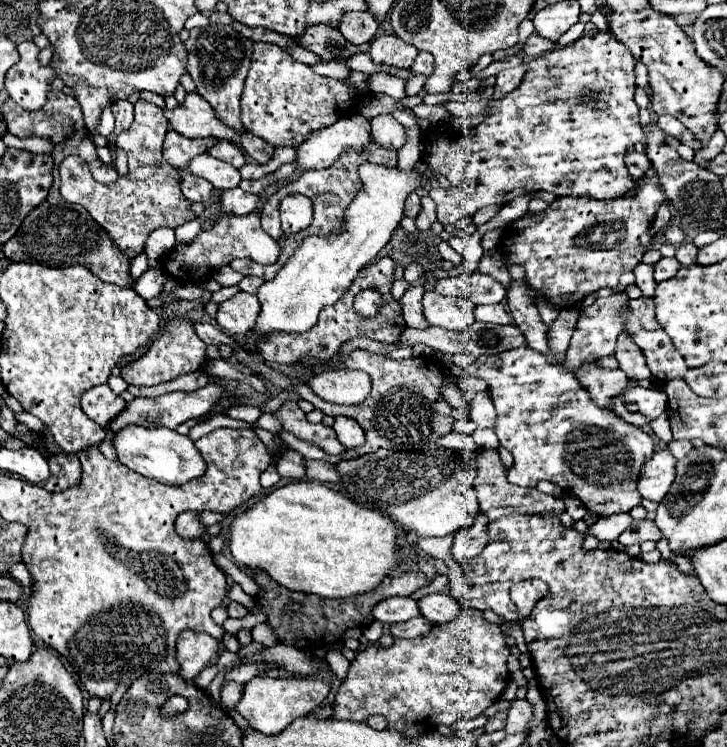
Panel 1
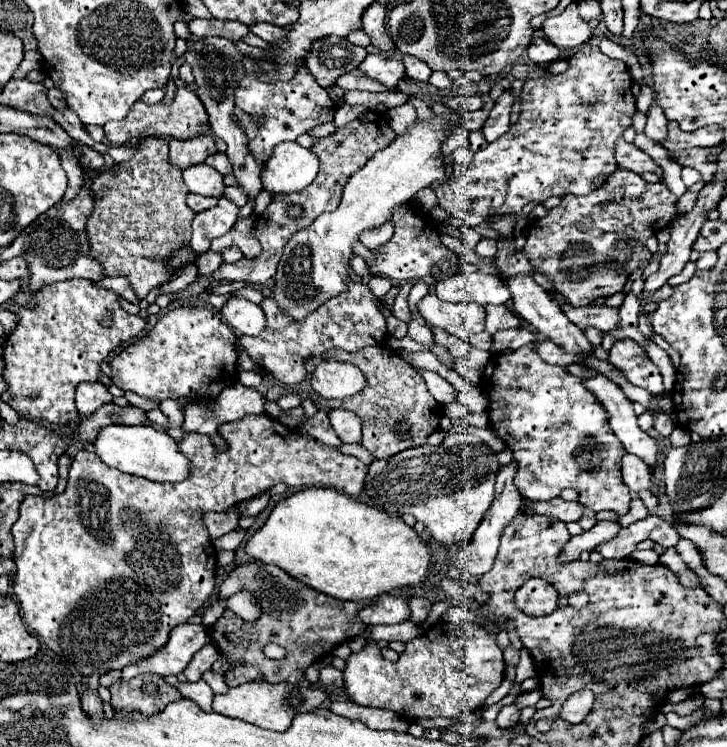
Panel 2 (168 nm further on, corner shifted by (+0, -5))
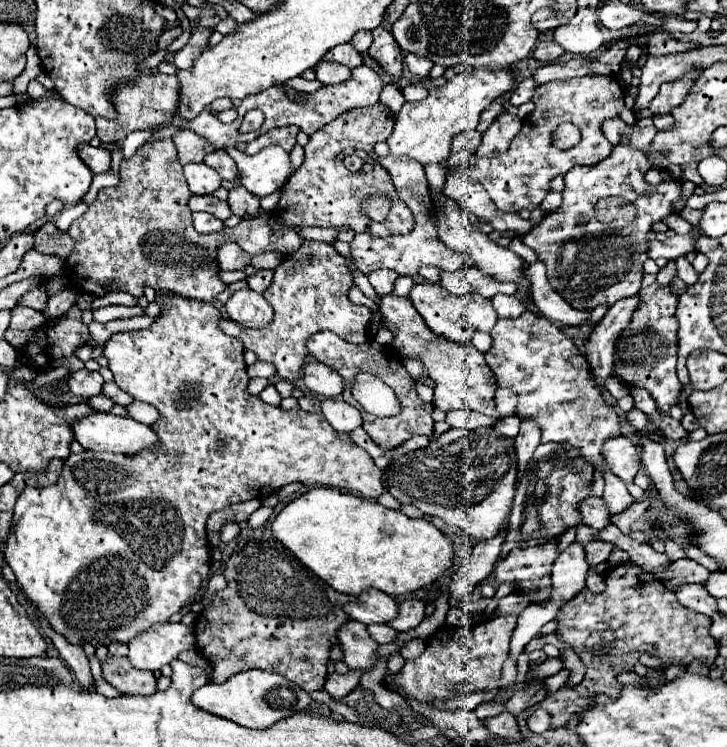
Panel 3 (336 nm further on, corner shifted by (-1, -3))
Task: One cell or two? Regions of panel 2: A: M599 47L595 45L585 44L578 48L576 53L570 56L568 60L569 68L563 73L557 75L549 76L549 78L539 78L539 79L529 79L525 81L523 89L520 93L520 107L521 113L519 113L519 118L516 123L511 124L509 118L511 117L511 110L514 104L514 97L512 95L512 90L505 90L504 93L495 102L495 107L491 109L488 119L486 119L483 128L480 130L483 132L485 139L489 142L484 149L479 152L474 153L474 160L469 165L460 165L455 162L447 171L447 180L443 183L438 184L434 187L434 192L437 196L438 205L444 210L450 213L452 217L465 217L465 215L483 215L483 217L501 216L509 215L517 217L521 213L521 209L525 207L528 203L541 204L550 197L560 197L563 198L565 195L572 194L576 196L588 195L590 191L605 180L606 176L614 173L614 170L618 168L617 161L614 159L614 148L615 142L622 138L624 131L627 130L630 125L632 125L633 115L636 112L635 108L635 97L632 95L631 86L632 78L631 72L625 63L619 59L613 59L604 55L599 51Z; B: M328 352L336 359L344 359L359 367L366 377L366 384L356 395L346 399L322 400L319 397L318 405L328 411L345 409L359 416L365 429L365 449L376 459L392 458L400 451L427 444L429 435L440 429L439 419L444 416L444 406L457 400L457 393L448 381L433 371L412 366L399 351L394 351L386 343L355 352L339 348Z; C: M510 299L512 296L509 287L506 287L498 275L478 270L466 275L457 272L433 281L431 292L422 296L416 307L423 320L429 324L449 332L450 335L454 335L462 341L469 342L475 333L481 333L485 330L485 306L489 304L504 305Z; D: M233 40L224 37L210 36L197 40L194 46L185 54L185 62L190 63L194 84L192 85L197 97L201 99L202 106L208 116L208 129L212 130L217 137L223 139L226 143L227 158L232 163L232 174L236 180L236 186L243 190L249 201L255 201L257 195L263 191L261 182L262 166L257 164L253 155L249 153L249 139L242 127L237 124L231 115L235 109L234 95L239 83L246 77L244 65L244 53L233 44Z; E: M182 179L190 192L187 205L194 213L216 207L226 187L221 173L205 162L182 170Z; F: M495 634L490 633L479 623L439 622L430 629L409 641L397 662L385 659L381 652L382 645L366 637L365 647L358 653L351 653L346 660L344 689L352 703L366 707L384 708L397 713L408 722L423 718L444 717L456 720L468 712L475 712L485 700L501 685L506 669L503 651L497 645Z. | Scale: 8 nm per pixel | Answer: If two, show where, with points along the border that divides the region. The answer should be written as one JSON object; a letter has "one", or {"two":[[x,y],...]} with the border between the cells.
{"A":{"two":[[512,124],[506,132],[489,143]]},"B":{"two":[[415,367],[415,370],[424,380],[428,392],[443,406]]},"C":{"two":[[432,289],[443,300],[451,302],[470,300],[479,302],[484,306]]},"D":"one","E":{"two":[[190,193],[193,192],[218,198]]},"F":"one"}

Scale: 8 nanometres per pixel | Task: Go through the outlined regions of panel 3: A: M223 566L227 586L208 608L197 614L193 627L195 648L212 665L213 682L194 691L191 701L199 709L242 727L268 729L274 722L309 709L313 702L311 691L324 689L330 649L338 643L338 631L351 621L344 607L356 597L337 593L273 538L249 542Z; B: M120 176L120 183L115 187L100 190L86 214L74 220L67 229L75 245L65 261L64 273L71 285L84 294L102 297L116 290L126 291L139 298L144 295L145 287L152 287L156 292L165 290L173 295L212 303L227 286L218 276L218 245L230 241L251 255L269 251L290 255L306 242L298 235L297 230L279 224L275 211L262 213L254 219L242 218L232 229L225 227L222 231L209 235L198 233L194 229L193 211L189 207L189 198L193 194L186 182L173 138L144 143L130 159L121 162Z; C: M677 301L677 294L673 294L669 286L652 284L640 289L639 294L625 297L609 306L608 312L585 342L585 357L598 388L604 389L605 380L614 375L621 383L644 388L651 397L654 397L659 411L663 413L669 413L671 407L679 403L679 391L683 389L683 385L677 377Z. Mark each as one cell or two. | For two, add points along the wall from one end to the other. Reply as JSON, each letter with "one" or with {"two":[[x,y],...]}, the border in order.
{"A":{"two":[[212,682],[224,682],[236,672],[259,668],[281,674],[309,693]]},"B":"one","C":{"two":[[639,293],[640,301],[637,309],[615,340],[612,355],[613,374]]}}

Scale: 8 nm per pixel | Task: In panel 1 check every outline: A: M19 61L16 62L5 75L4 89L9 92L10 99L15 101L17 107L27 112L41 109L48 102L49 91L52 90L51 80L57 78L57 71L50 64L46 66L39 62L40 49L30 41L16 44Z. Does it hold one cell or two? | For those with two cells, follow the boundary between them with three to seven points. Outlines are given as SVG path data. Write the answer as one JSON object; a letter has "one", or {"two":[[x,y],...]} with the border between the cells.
{"A":"one"}

